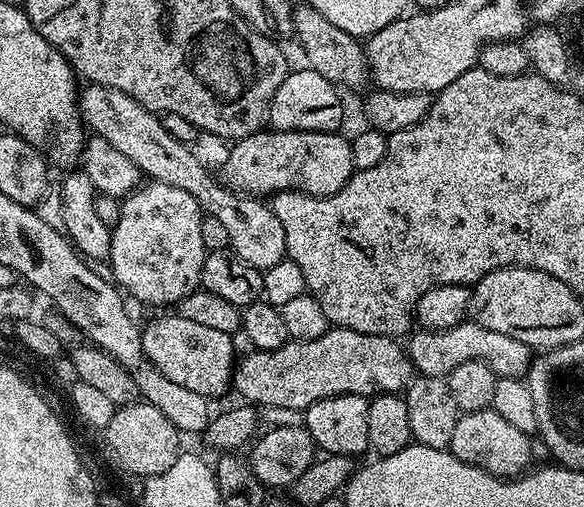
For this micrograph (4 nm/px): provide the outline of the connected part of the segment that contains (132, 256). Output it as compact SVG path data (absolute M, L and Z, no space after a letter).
M146 181L121 200L119 207L122 208L118 211L118 220L113 220L110 233L108 266L114 270L113 282L131 300L151 303L154 307L162 307L165 303L177 305L184 296L199 290L202 266L208 252L200 238L200 221L204 212L196 197L192 197L192 193L184 193L184 189L176 189L176 185Z

